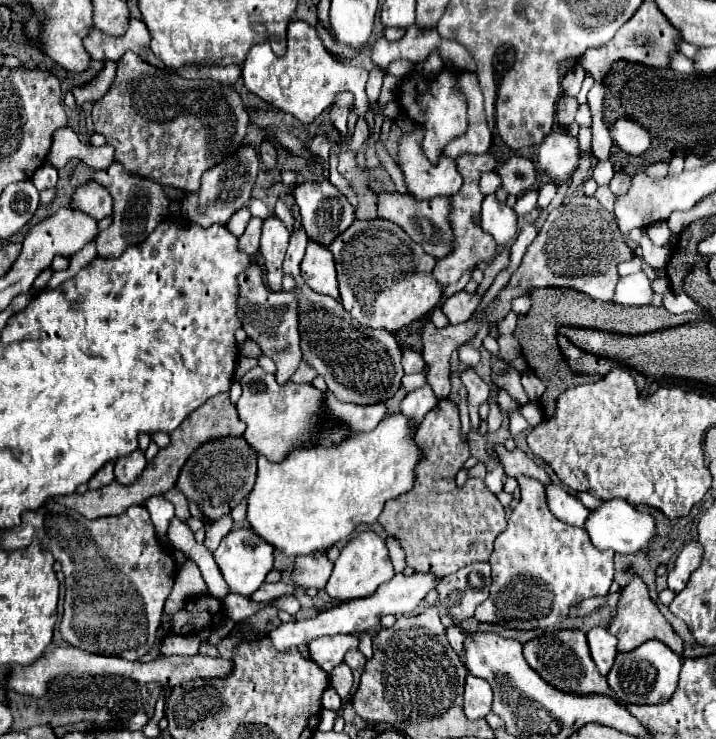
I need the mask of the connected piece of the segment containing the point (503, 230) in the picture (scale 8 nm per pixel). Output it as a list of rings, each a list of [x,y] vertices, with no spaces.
[[[488,194],[482,202],[482,222],[480,226],[492,234],[498,246],[510,246],[518,236],[518,216],[512,208],[498,202],[494,194]]]

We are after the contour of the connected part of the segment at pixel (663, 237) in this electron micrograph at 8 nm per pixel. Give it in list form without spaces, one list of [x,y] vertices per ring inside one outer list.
[[[666,221],[655,222],[648,226],[646,230],[652,243],[659,247],[664,247],[671,235]]]

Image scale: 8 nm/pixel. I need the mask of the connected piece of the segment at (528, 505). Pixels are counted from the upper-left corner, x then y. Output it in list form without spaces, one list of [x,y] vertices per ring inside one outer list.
[[[518,476],[522,498],[508,518],[506,530],[496,538],[490,556],[490,596],[476,608],[476,620],[498,622],[506,628],[550,628],[564,620],[570,604],[592,596],[606,596],[614,576],[614,550],[590,546],[582,528],[560,522],[546,506],[544,486],[528,476]]]

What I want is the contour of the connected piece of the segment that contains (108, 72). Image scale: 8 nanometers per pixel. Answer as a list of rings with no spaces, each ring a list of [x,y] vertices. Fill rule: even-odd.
[[[104,60],[104,66],[96,74],[94,80],[90,80],[84,86],[72,88],[72,94],[76,98],[76,104],[82,106],[84,102],[96,102],[96,100],[100,100],[106,94],[106,90],[110,88],[110,84],[114,80],[114,72],[116,72],[116,64],[112,60]]]

